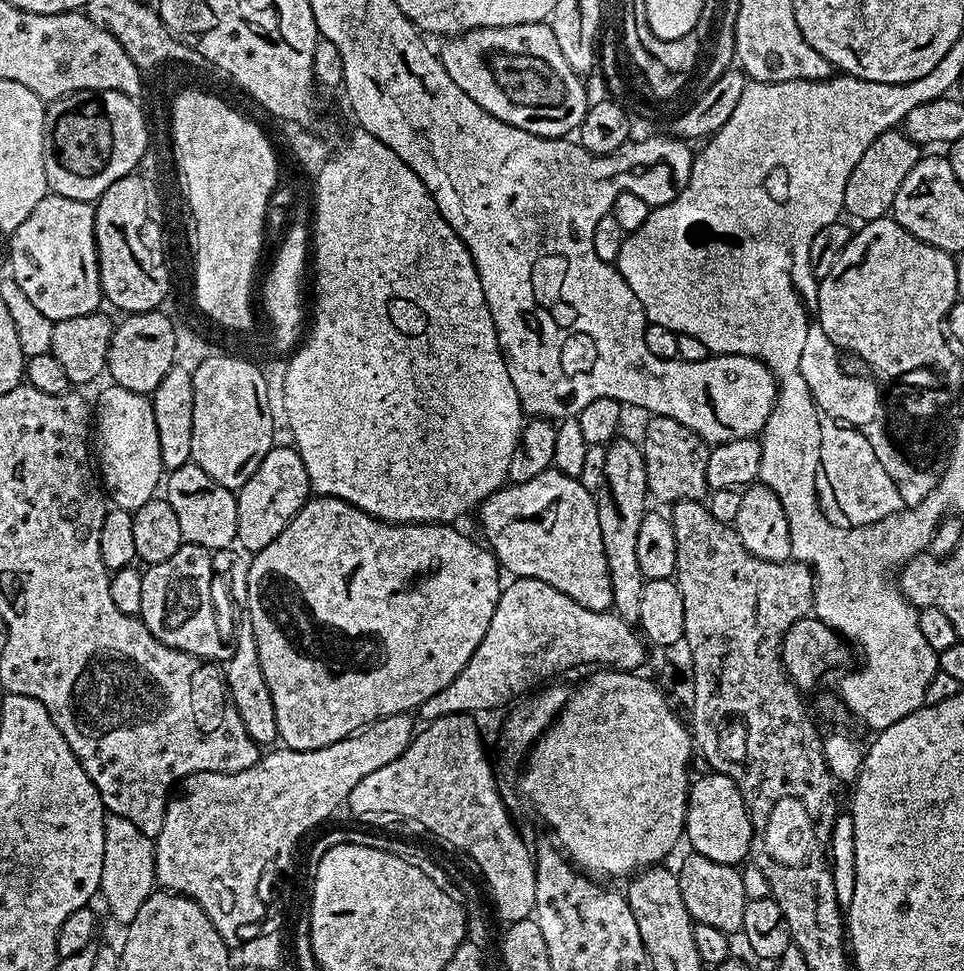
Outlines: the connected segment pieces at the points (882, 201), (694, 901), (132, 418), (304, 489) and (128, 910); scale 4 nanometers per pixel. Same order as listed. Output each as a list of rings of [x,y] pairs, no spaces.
[[[902,130],[883,132],[874,142],[870,142],[866,154],[862,154],[854,174],[846,182],[844,195],[844,212],[852,215],[856,222],[867,222],[888,216],[892,210],[894,198],[898,198],[898,186],[906,182],[906,174],[922,158],[921,145],[915,142]]]
[[[688,854],[688,857],[681,862],[678,867],[680,878],[680,889],[682,890],[682,902],[686,902],[686,910],[693,918],[693,921],[706,926],[715,926],[717,930],[722,930],[729,934],[739,933],[742,929],[742,914],[746,914],[746,906],[749,899],[746,890],[742,886],[742,871],[739,867],[714,862],[705,856]]]
[[[109,383],[107,387],[97,394],[96,404],[94,400],[94,456],[98,461],[98,472],[102,477],[107,499],[115,507],[134,513],[154,499],[157,495],[156,487],[159,484],[161,487],[162,477],[166,472],[162,450],[158,450],[158,426],[154,426],[152,402],[145,393],[126,390],[114,383]]]
[[[273,447],[262,458],[258,470],[250,474],[250,478],[236,492],[238,506],[238,530],[235,543],[245,553],[255,554],[266,550],[282,530],[302,510],[302,506],[310,498],[310,485],[306,466],[296,453],[295,447]]]
[[[105,815],[99,895],[104,896],[109,914],[120,926],[127,926],[134,914],[142,910],[142,902],[146,902],[156,887],[156,846],[153,837],[142,834],[142,830],[138,830],[134,822],[126,822],[126,818]]]

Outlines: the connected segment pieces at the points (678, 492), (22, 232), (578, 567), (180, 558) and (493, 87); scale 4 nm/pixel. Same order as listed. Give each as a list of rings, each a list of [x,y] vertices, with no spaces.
[[[652,416],[649,424],[644,428],[642,451],[646,462],[646,478],[648,491],[653,497],[665,500],[668,506],[680,500],[705,499],[709,491],[706,482],[706,462],[710,445],[698,434],[694,434],[682,422],[674,422],[674,418]]]
[[[49,194],[30,210],[30,218],[22,222],[10,233],[12,240],[8,244],[8,260],[12,263],[11,279],[22,286],[26,298],[46,314],[53,322],[66,318],[78,318],[82,314],[90,314],[97,311],[102,304],[100,291],[100,267],[98,266],[98,254],[96,253],[96,235],[94,234],[94,218],[96,209],[89,201],[75,200]]]
[[[555,470],[538,474],[530,482],[508,484],[491,492],[478,509],[480,524],[484,527],[483,539],[505,573],[513,572],[516,578],[534,578],[562,590],[574,602],[586,606],[586,610],[606,612],[612,606],[612,591],[606,566],[606,554],[602,550],[602,530],[598,530],[596,497],[575,476],[567,476]]]
[[[183,543],[166,562],[149,564],[143,569],[142,610],[140,619],[166,646],[199,656],[209,662],[227,662],[233,654],[220,637],[216,608],[212,605],[212,552],[197,544]]]
[[[551,23],[475,28],[473,32],[463,33],[459,38],[449,39],[445,44],[448,45],[439,49],[438,55],[446,66],[446,74],[450,74],[450,78],[454,78],[454,82],[458,82],[458,86],[462,86],[462,90],[470,94],[470,98],[474,98],[478,106],[482,106],[482,110],[494,114],[494,118],[510,126],[518,126],[518,130],[558,140],[575,133],[582,118],[588,113],[590,97],[580,81],[583,80],[581,73],[572,70],[570,62],[566,62],[558,46],[558,38],[554,38]]]

